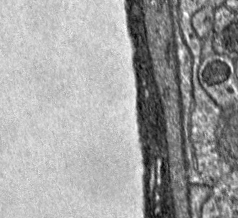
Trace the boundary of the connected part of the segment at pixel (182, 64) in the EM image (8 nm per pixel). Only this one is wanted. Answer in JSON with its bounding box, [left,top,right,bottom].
[173,21,194,139]

